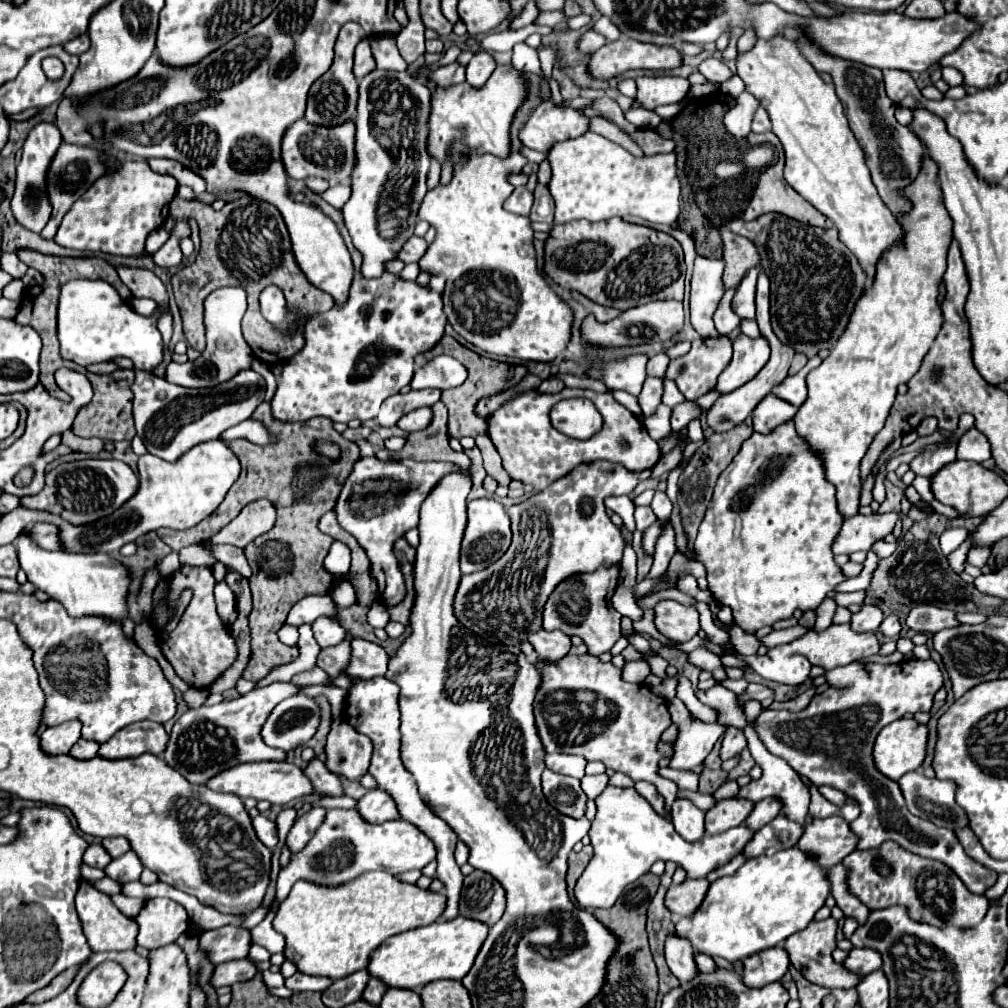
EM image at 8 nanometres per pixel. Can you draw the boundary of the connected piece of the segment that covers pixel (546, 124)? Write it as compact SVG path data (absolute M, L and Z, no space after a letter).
M544 102L520 132L526 148L548 152L556 142L578 138L590 128L590 118L576 108L562 108L554 102Z

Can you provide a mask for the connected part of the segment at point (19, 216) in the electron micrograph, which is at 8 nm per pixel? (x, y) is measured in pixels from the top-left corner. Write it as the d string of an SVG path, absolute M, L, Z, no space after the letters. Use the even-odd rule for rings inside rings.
M38 124L26 138L24 148L22 148L22 160L18 164L18 174L16 174L16 190L10 202L14 218L30 232L40 232L48 220L52 206L48 202L48 192L46 192L46 178L48 178L48 166L52 164L52 158L56 150L62 144L62 136L56 126L52 124Z

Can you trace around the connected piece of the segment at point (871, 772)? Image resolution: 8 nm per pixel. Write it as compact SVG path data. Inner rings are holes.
M912 660L894 666L868 666L870 684L856 688L828 688L816 694L800 712L762 710L756 732L770 754L784 758L800 776L806 776L816 786L832 786L854 798L862 816L854 820L852 832L860 836L858 850L878 848L884 840L894 840L904 850L924 858L932 858L950 866L966 888L974 894L984 894L996 884L998 874L972 860L958 842L952 830L938 828L932 822L916 818L908 812L898 782L884 778L872 762L872 746L878 732L902 718L904 714L930 712L934 694L942 688L942 672L934 660Z

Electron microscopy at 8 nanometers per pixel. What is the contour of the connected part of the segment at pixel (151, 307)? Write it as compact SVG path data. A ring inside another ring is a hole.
M132 298L130 300L132 308L138 312L138 314L144 314L144 316L150 316L156 312L156 304L152 300L140 300L140 298Z

